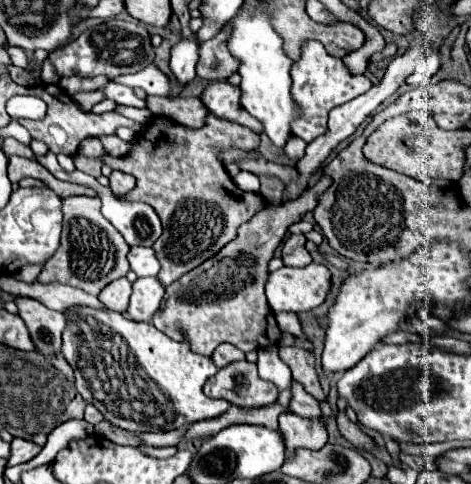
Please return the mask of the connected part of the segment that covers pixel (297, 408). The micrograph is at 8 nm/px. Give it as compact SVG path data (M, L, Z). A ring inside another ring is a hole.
M295 381L291 385L291 389L293 389L293 399L291 399L293 413L297 413L299 417L305 417L305 419L323 419L325 421L325 417L321 413L321 407L319 407L315 397L305 393L305 389Z

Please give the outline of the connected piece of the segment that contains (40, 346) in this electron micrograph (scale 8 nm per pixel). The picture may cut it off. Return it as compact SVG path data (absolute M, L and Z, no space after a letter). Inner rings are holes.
M15 297L13 301L19 307L19 317L25 321L37 351L47 359L57 355L61 351L61 333L67 325L65 315L47 309L31 297Z

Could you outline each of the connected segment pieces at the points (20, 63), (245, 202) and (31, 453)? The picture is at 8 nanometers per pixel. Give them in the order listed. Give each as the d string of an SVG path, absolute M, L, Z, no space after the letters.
M19 47L7 49L7 53L9 53L13 65L17 65L17 67L21 67L21 69L27 69L27 67L29 67L29 59L27 59L27 55L25 55L23 49L19 49Z
M207 115L207 121L201 129L189 129L165 117L155 117L153 123L137 137L133 151L125 157L105 155L97 137L84 139L79 146L79 153L86 157L103 155L103 163L107 163L111 169L125 171L137 179L137 187L129 195L117 197L127 201L143 201L151 205L161 217L163 235L153 245L153 249L161 261L157 279L167 287L221 251L221 247L237 235L237 227L241 223L265 209L261 195L243 193L235 187L217 157L221 149L257 149L257 145L257 133L213 115Z
M13 439L13 441L11 441L11 455L9 455L9 459L7 459L7 467L19 465L19 463L27 463L27 461L31 461L39 451L41 451L41 447L39 447L39 445L33 445L31 441Z

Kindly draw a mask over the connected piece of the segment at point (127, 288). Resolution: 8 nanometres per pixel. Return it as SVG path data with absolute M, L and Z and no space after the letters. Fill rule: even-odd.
M123 277L123 279L109 283L109 287L105 287L101 291L99 299L107 309L125 313L127 307L129 307L129 293L131 293L131 283L129 283L129 279Z

